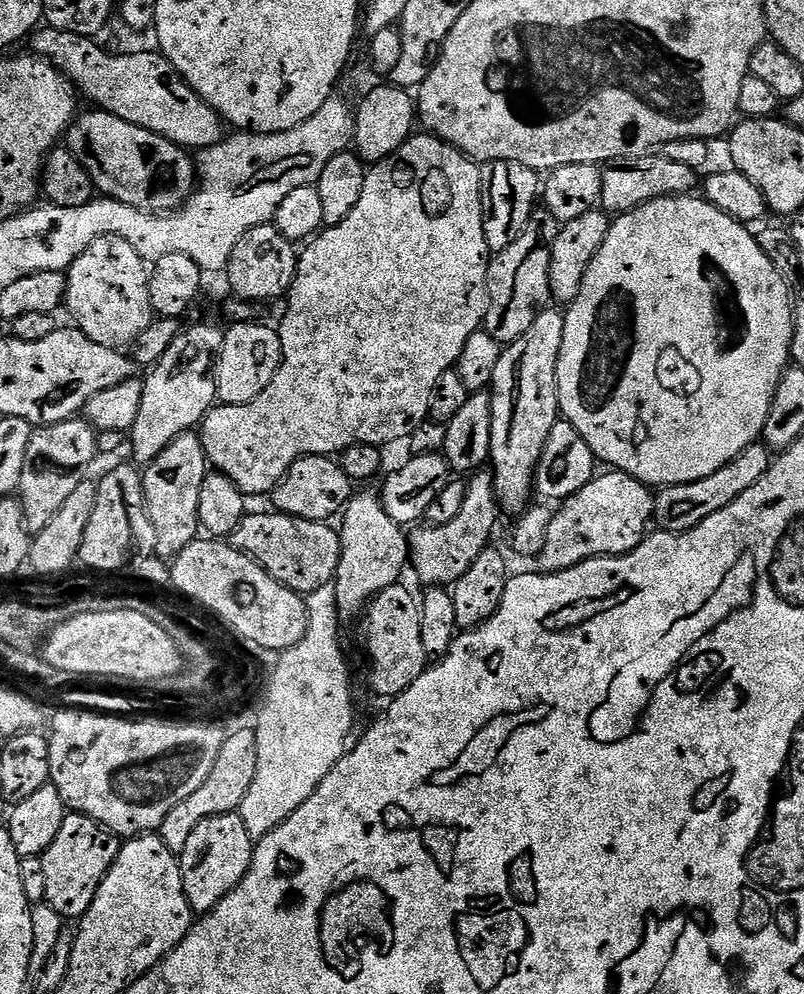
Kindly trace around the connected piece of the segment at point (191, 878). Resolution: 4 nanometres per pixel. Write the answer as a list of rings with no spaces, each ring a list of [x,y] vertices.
[[[227,812],[221,816],[211,816],[206,818],[206,822],[198,822],[198,827],[194,829],[194,834],[190,834],[190,842],[186,842],[186,850],[179,853],[178,859],[182,870],[182,886],[186,890],[188,905],[193,913],[203,914],[212,912],[226,894],[230,894],[246,878],[246,874],[252,865],[252,850],[254,841],[252,835],[246,830],[246,822],[236,812]]]

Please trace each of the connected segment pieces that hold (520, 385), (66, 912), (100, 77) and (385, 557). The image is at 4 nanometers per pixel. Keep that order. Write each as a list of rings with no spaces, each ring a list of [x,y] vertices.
[[[549,306],[534,318],[534,326],[522,334],[513,344],[504,348],[498,367],[492,379],[492,430],[490,436],[490,468],[496,478],[496,499],[505,509],[515,504],[527,505],[528,499],[534,496],[536,467],[546,446],[546,438],[550,438],[550,430],[554,430],[561,415],[556,371],[558,370],[558,354],[564,341],[564,312],[559,307]]]
[[[79,814],[65,815],[62,830],[58,830],[58,838],[54,838],[54,842],[45,850],[42,857],[44,873],[46,874],[44,899],[59,916],[64,917],[65,921],[79,921],[90,910],[90,906],[110,870],[110,866],[118,858],[121,843],[121,837],[117,836],[115,832],[110,832],[107,828],[102,827],[97,820]]]
[[[41,27],[31,37],[35,55],[49,60],[101,112],[109,112],[122,122],[142,126],[185,150],[214,146],[226,135],[220,115],[178,74],[178,70],[159,51],[124,52],[115,56],[91,36],[70,34],[66,30]]]
[[[357,491],[342,513],[344,525],[339,525],[340,561],[336,571],[338,608],[345,617],[363,613],[378,593],[401,579],[410,564],[410,540],[405,529],[386,514],[379,495]]]

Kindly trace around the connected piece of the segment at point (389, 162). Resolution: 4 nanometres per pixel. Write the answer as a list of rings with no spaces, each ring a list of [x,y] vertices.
[[[413,134],[409,136],[406,143],[397,152],[371,165],[367,169],[368,177],[362,186],[362,198],[358,198],[358,206],[354,206],[354,210],[350,210],[350,214],[346,214],[346,218],[342,218],[342,222],[325,227],[323,231],[313,236],[311,240],[303,245],[302,251],[299,253],[296,261],[296,276],[292,279],[292,286],[288,289],[286,297],[288,309],[285,310],[280,324],[278,323],[282,359],[280,361],[280,369],[274,374],[270,386],[266,386],[266,390],[262,390],[262,394],[258,394],[258,398],[254,398],[254,402],[246,402],[245,404],[220,404],[213,407],[212,411],[202,421],[202,427],[199,429],[198,435],[204,444],[209,465],[215,471],[226,474],[226,478],[230,478],[230,482],[234,482],[234,486],[238,486],[245,497],[267,497],[280,485],[280,480],[288,473],[290,466],[304,456],[332,456],[333,454],[343,452],[344,449],[355,444],[385,446],[384,444],[392,444],[395,440],[407,441],[414,434],[414,430],[418,430],[418,426],[422,426],[429,419],[430,398],[434,395],[434,385],[438,382],[438,378],[442,378],[442,374],[446,374],[449,370],[455,369],[456,360],[462,354],[462,346],[466,346],[466,338],[470,338],[470,334],[481,331],[484,323],[484,315],[488,313],[488,266],[490,263],[490,253],[488,243],[486,242],[486,234],[484,233],[484,203],[482,202],[482,194],[480,193],[482,187],[480,182],[481,169],[478,167],[477,161],[468,159],[453,144],[447,144],[444,140],[439,140],[437,136],[431,134],[423,135]]]

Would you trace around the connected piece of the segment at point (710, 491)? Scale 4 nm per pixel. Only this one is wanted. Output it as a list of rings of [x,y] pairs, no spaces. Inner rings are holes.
[[[757,442],[751,444],[746,450],[742,450],[742,454],[738,454],[738,458],[734,458],[726,466],[722,466],[722,470],[718,470],[706,478],[689,484],[670,484],[661,487],[655,493],[655,523],[665,532],[688,532],[694,526],[706,522],[706,518],[710,518],[710,514],[718,514],[718,510],[730,506],[730,502],[734,502],[742,494],[746,494],[746,490],[753,488],[767,474],[773,459],[773,453],[768,445]]]

